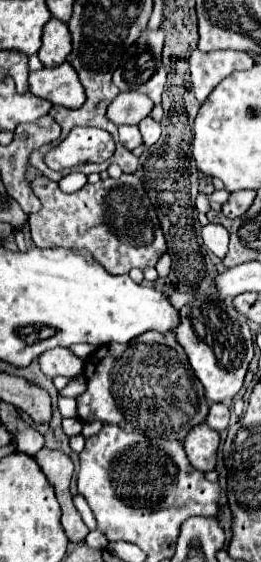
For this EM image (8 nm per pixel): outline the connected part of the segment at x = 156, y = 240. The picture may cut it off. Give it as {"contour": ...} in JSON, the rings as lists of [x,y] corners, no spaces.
{"contour":[[[123,173],[121,179],[109,177],[107,183],[87,183],[69,195],[45,177],[33,179],[31,189],[41,201],[41,211],[29,215],[27,221],[37,247],[87,249],[111,275],[129,273],[133,267],[155,267],[159,257],[167,251],[157,211],[151,205],[143,183],[133,173]]]}

